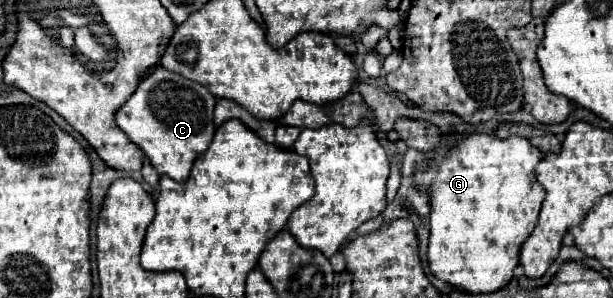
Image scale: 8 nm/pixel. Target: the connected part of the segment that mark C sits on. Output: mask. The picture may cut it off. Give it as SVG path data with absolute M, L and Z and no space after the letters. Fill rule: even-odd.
M156 67L146 79L142 79L136 93L116 113L116 123L126 137L144 151L160 175L186 181L194 159L206 151L216 133L214 95L202 83L184 79L164 67Z

